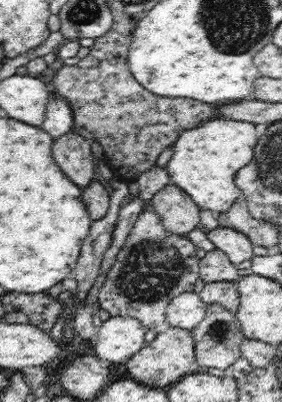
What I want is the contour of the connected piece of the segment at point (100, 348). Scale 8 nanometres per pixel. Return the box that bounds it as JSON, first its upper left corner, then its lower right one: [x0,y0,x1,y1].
[93,317,146,363]

